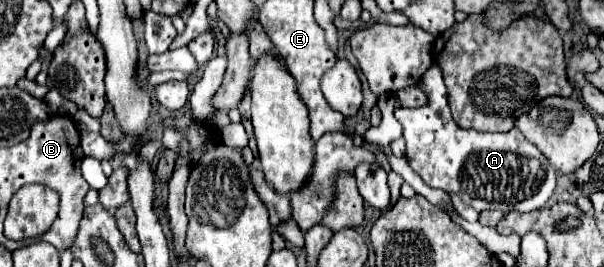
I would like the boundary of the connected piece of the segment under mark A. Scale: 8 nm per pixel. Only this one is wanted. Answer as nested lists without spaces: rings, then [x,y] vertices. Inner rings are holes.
[[[435,63],[418,85],[427,95],[427,105],[415,109],[397,107],[395,119],[403,125],[403,137],[407,141],[405,157],[411,169],[429,187],[459,195],[461,201],[475,211],[499,209],[509,213],[545,207],[555,189],[555,169],[541,151],[519,133],[519,129],[507,133],[461,129],[451,117],[447,89]]]

